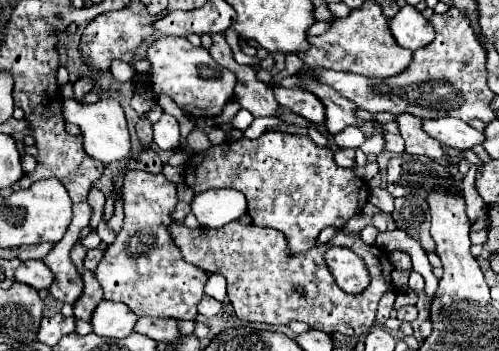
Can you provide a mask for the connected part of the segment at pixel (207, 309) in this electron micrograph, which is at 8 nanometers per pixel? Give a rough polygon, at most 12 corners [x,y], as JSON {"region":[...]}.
{"region":[[203,296],[197,312],[205,318],[215,316],[221,304],[211,296]]}

